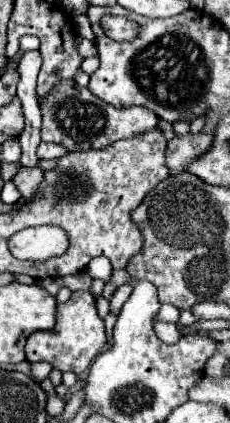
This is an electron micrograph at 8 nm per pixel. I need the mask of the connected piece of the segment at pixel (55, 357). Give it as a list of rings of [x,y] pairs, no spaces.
[[[75,291],[67,303],[57,305],[55,329],[51,333],[33,333],[27,341],[25,353],[29,363],[45,361],[59,371],[73,371],[75,375],[79,375],[105,349],[105,345],[107,345],[107,333],[103,319],[97,315],[95,297],[89,291]]]

